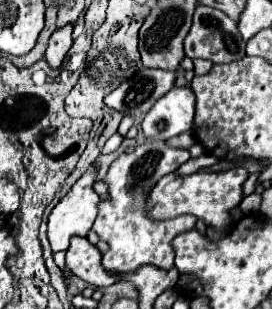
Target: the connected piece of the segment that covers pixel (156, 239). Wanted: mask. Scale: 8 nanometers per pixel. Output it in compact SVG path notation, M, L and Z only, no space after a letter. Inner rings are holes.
M146 141L130 153L118 155L106 177L102 179L108 185L108 197L98 203L98 217L94 221L94 231L102 241L110 245L110 249L102 257L102 265L106 271L116 275L128 275L138 271L142 265L154 265L158 269L170 271L174 267L174 249L170 245L172 237L178 233L190 231L196 223L196 217L182 215L176 219L156 221L146 211L148 191L168 173L174 173L182 163L190 159L186 149L176 149L166 145L164 141Z

